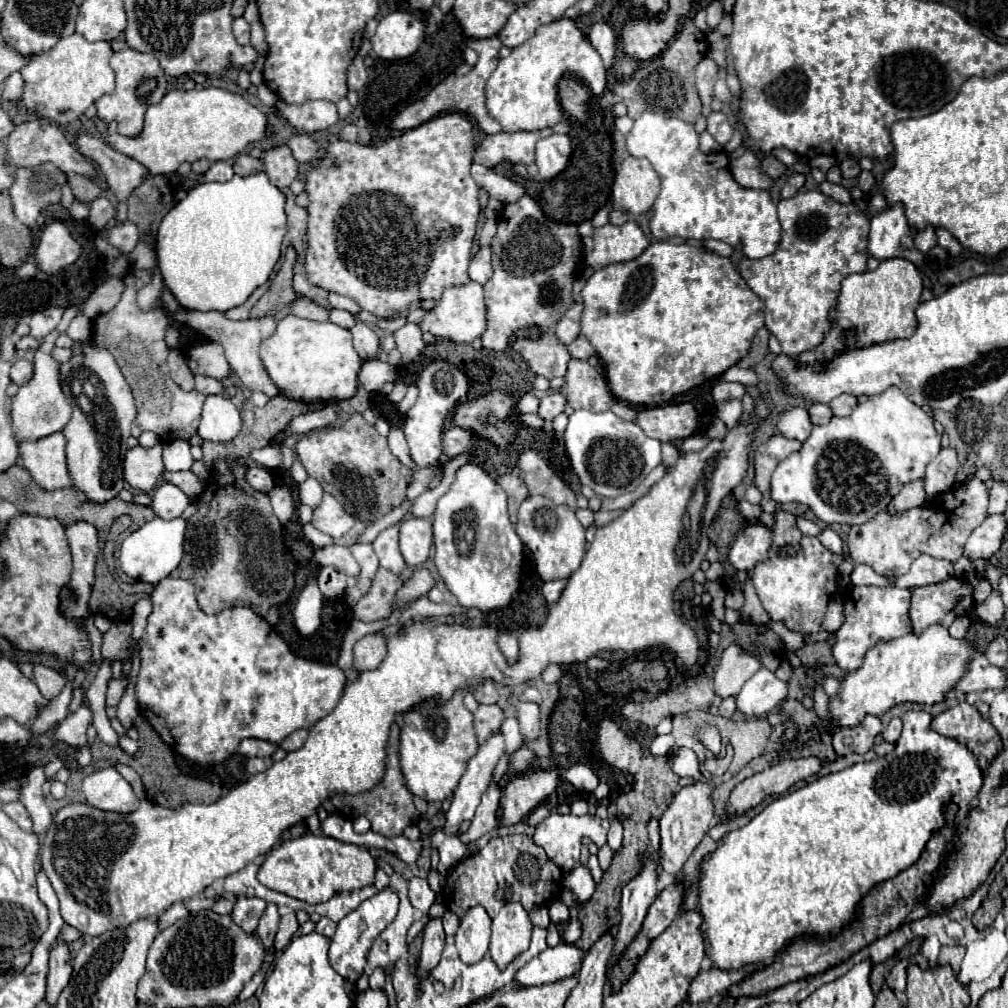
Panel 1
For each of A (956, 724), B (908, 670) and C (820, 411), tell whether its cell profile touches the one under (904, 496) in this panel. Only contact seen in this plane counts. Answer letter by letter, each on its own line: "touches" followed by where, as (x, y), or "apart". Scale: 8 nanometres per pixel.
A: apart
B: apart
C: apart

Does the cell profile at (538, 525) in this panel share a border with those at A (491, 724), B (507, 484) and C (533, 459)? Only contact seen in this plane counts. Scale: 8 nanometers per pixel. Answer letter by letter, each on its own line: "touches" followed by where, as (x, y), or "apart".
A: apart
B: touches (518, 508)
C: touches (553, 501)

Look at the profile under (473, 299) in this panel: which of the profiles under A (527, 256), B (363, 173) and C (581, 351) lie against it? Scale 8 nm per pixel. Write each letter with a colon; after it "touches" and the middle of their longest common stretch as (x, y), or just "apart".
A: touches (485, 311)
B: touches (452, 286)
C: apart

